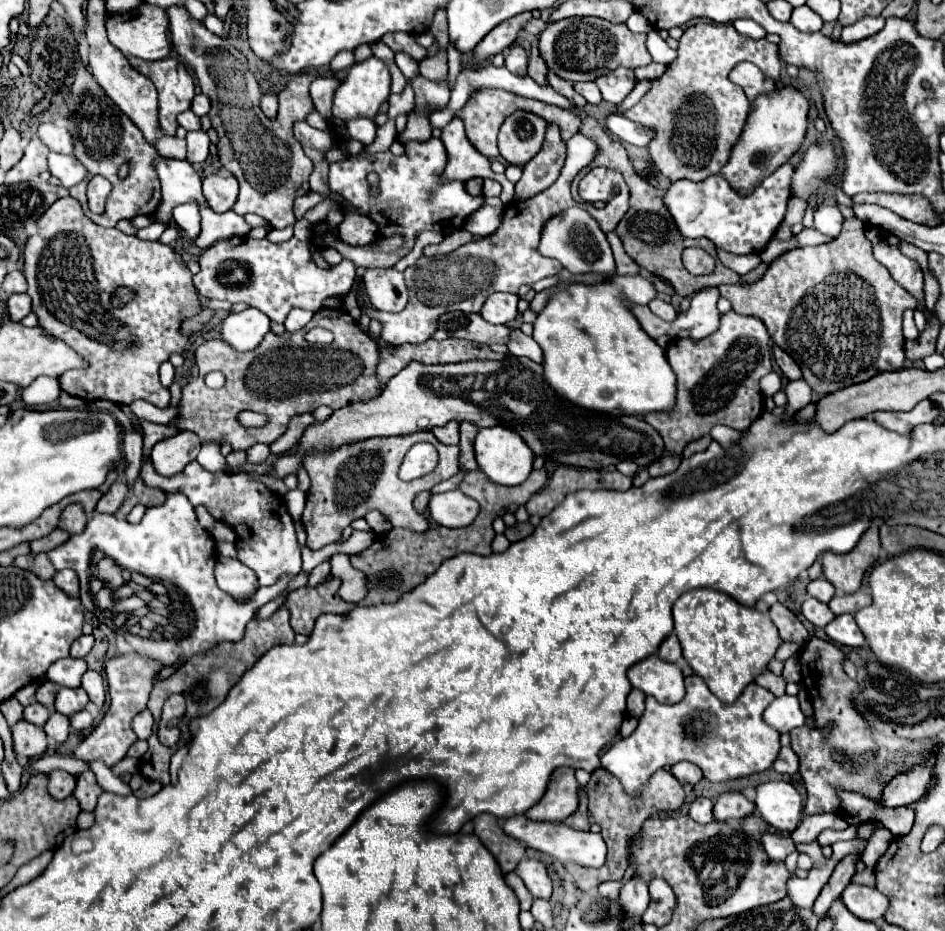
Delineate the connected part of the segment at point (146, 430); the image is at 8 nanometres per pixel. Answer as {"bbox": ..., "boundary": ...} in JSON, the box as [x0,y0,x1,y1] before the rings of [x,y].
{"bbox":[140,420,178,452],"boundary":[[[140,420],[140,428],[142,428],[142,434],[144,434],[144,452],[150,452],[150,448],[164,440],[164,436],[170,436],[170,434],[178,434],[172,426],[160,426],[160,424],[154,424],[154,422],[148,422],[148,420]]]}

